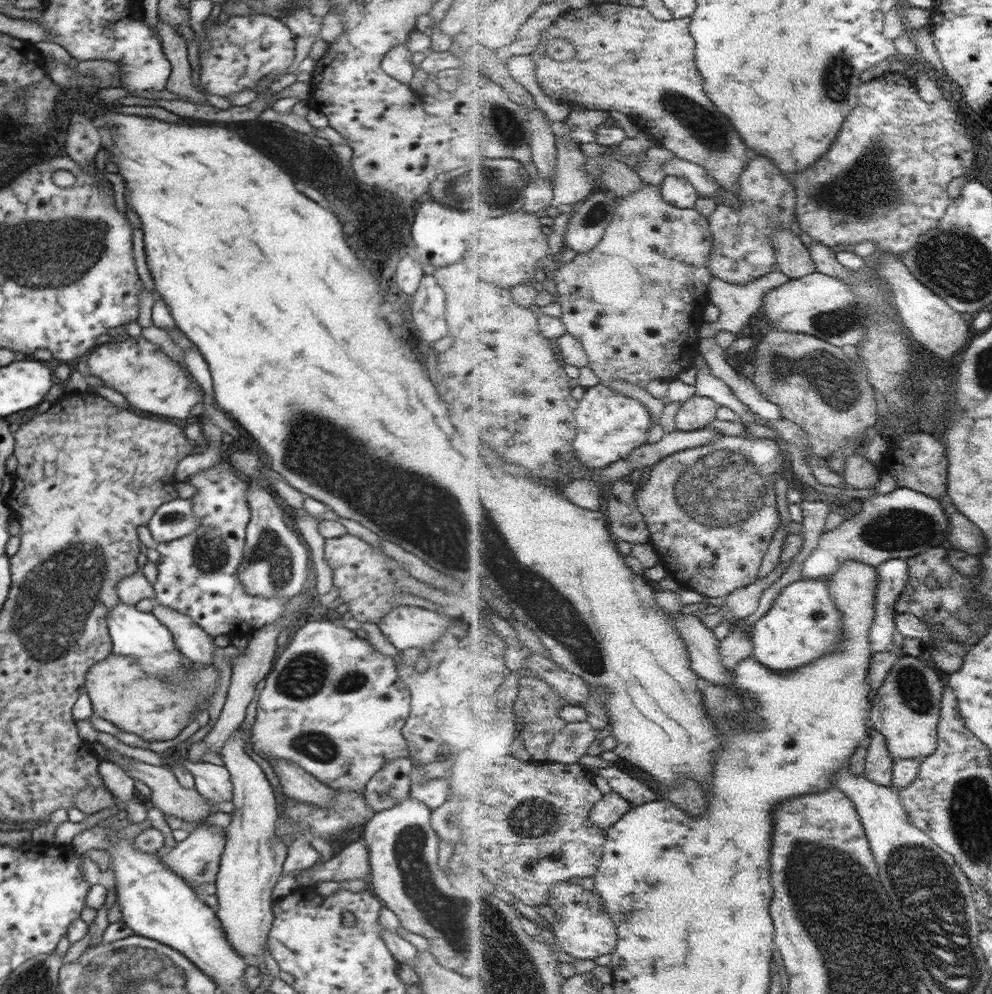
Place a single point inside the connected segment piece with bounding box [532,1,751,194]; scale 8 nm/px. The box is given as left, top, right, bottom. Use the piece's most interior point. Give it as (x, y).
(628, 60)

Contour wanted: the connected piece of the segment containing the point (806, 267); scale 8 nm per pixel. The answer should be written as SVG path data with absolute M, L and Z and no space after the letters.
M790 229L777 231L775 242L778 250L778 269L792 279L808 277L819 271L810 247L804 246L802 238L796 236Z

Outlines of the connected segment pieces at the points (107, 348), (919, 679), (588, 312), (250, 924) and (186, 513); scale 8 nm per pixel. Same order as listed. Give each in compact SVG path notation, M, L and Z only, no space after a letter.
M142 335L98 345L90 352L86 361L88 362L90 376L95 378L96 382L103 384L105 387L116 389L125 396L127 402L140 410L184 420L184 418L191 416L194 405L202 402L203 390L195 379L168 358L160 350L160 346L146 340Z
M923 652L904 655L887 676L873 703L873 727L887 737L894 758L923 760L937 751L940 744L938 716L941 716L940 676L934 668L924 664Z
M644 182L642 190L630 196L620 196L620 208L613 218L613 222L607 230L604 240L598 244L597 249L588 254L577 254L570 263L563 264L554 272L554 279L560 294L558 301L562 305L563 319L568 330L584 343L586 352L589 354L591 364L589 367L600 378L601 382L607 385L628 380L632 384L640 384L644 388L650 388L652 380L674 380L682 372L696 368L697 354L701 345L701 330L706 324L705 314L711 303L709 291L712 281L715 279L714 272L710 270L710 256L715 246L715 235L712 233L711 224L707 218L699 213L699 210L686 209L685 207L674 206L664 198L661 186L647 184Z
M242 726L227 740L219 755L230 774L235 809L231 823L225 828L225 850L216 876L216 916L230 945L244 957L247 966L261 968L273 923L272 889L282 878L287 846L275 838L279 801L262 768L246 753Z
M178 497L158 508L147 524L154 541L166 544L189 535L200 525L200 520L192 511L191 501Z

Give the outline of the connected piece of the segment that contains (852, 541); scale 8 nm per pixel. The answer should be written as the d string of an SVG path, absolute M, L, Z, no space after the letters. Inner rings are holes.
M901 486L890 494L877 489L875 495L863 499L862 512L844 521L836 530L825 531L818 548L806 560L802 576L806 579L832 576L850 560L879 567L892 558L909 559L933 547L940 547L945 540L948 541L948 516L940 500L908 487Z

